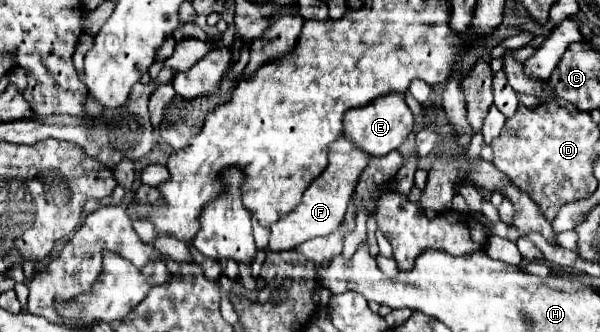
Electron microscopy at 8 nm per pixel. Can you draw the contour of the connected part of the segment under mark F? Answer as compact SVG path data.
M345 136L340 137L329 145L328 167L322 171L322 175L318 175L310 187L306 189L300 205L286 213L286 217L278 219L270 231L270 245L268 251L290 251L296 245L312 239L312 237L324 237L330 235L332 231L338 229L338 225L344 221L350 197L354 195L356 183L360 173L368 167L370 155L366 151L358 149Z

